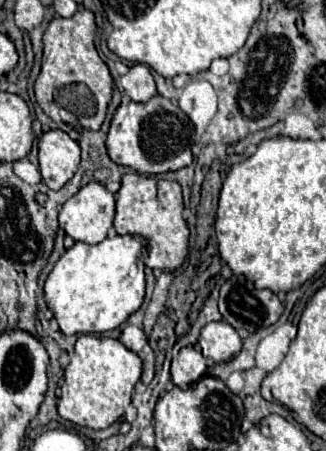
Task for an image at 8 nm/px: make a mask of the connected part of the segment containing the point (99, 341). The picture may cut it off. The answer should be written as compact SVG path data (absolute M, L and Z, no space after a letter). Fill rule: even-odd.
M82 334L76 340L76 350L70 364L64 370L62 394L58 400L58 414L78 426L102 430L124 416L130 404L132 390L142 374L142 362L138 354L128 350L120 340L108 336Z

